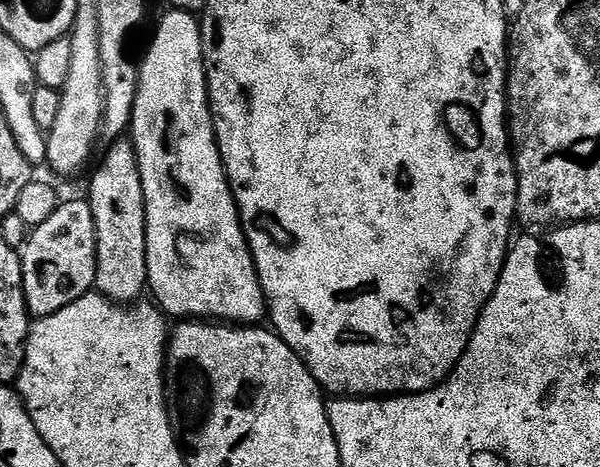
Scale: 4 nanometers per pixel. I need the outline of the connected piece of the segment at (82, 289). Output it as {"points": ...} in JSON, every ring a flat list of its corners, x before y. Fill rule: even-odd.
{"points":[[65,200,46,219,29,232,28,241,20,253,24,272,24,298,33,318,49,317,62,307,70,307,78,299,93,292,96,284,96,228,94,211,87,200]]}

